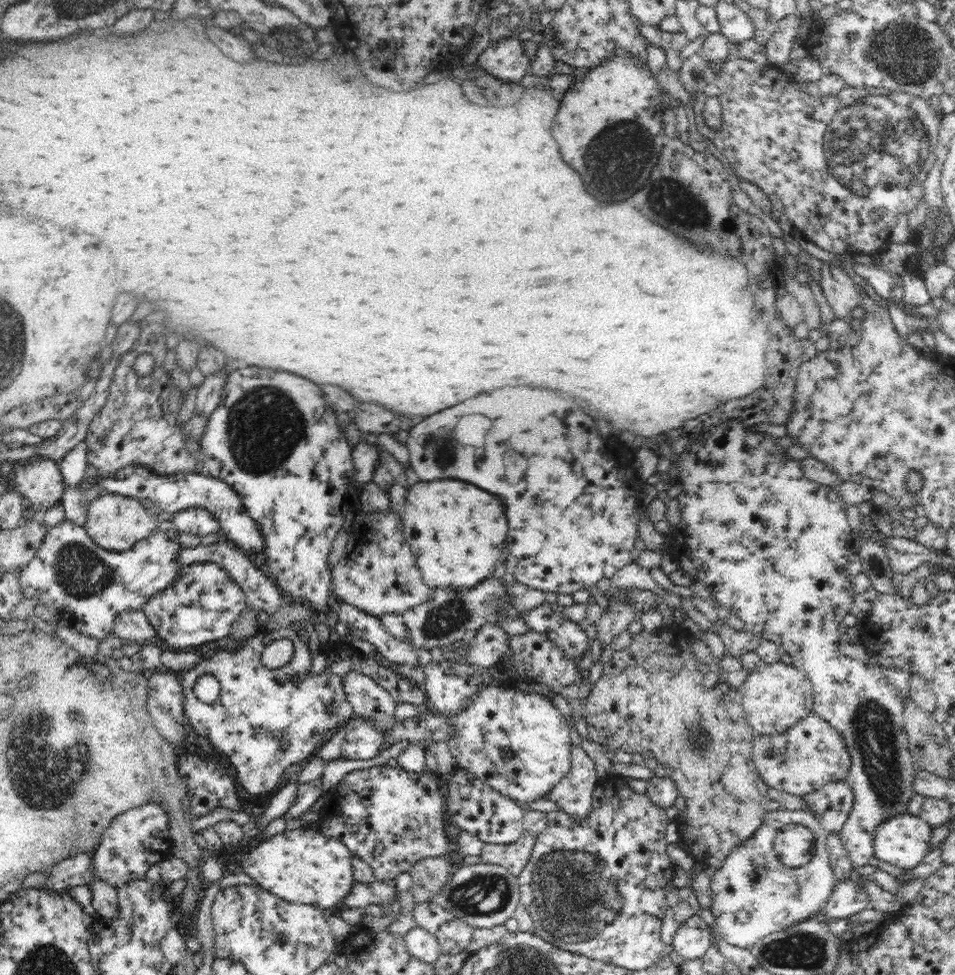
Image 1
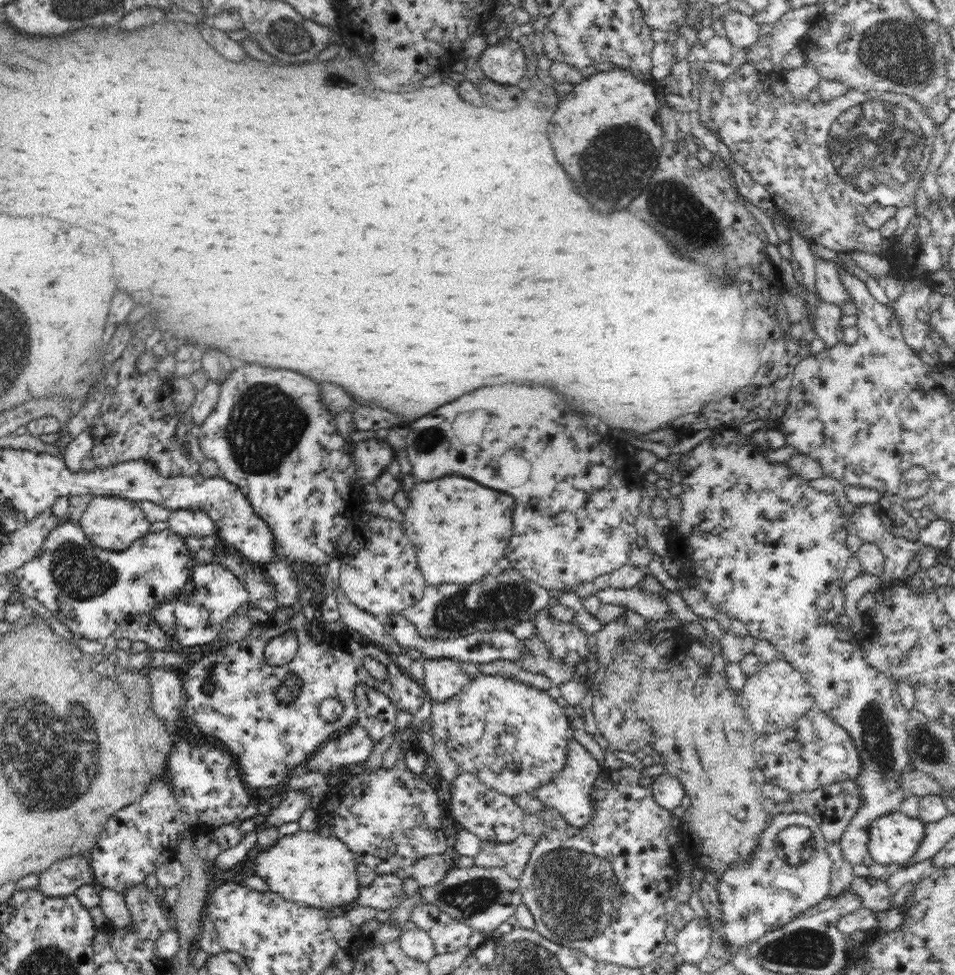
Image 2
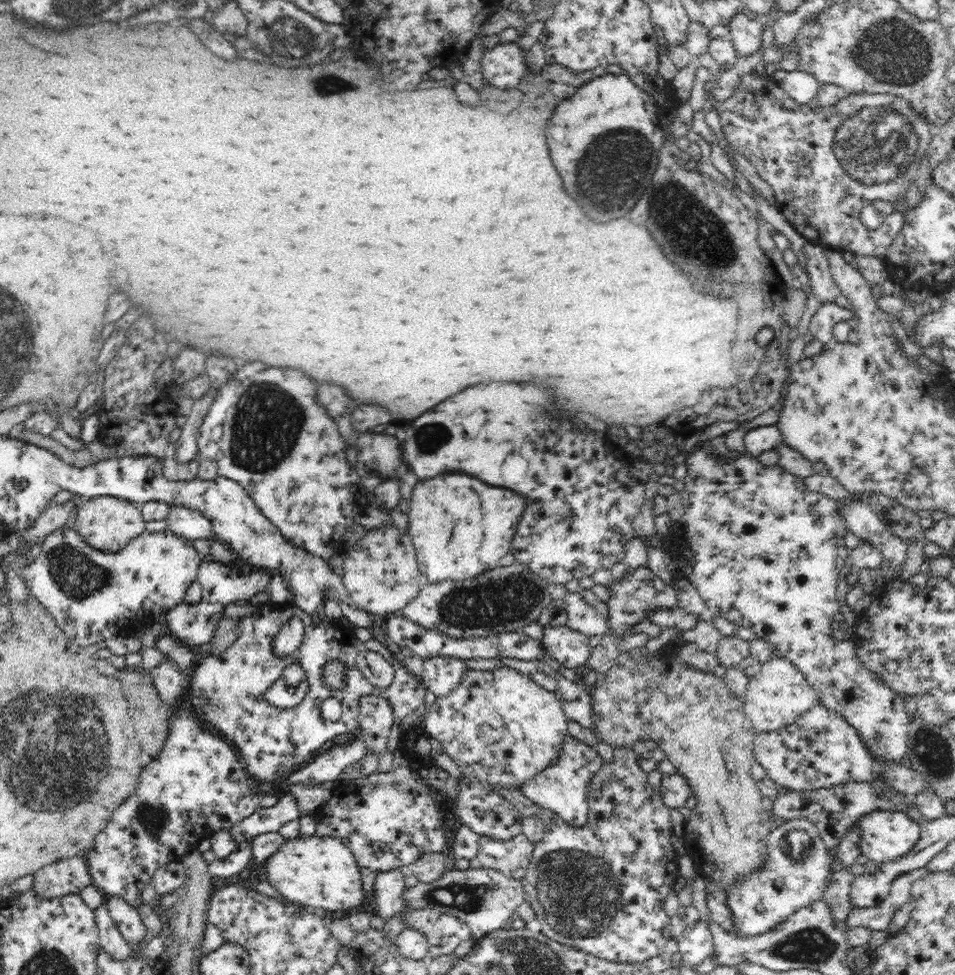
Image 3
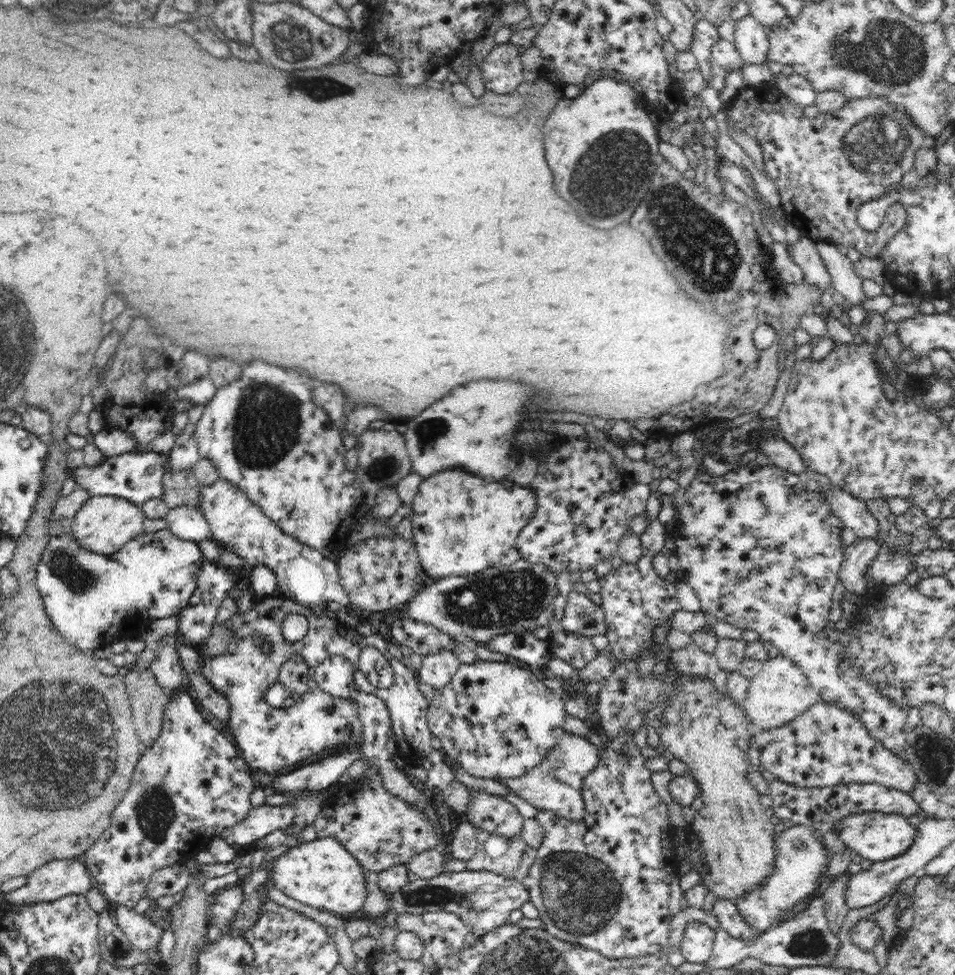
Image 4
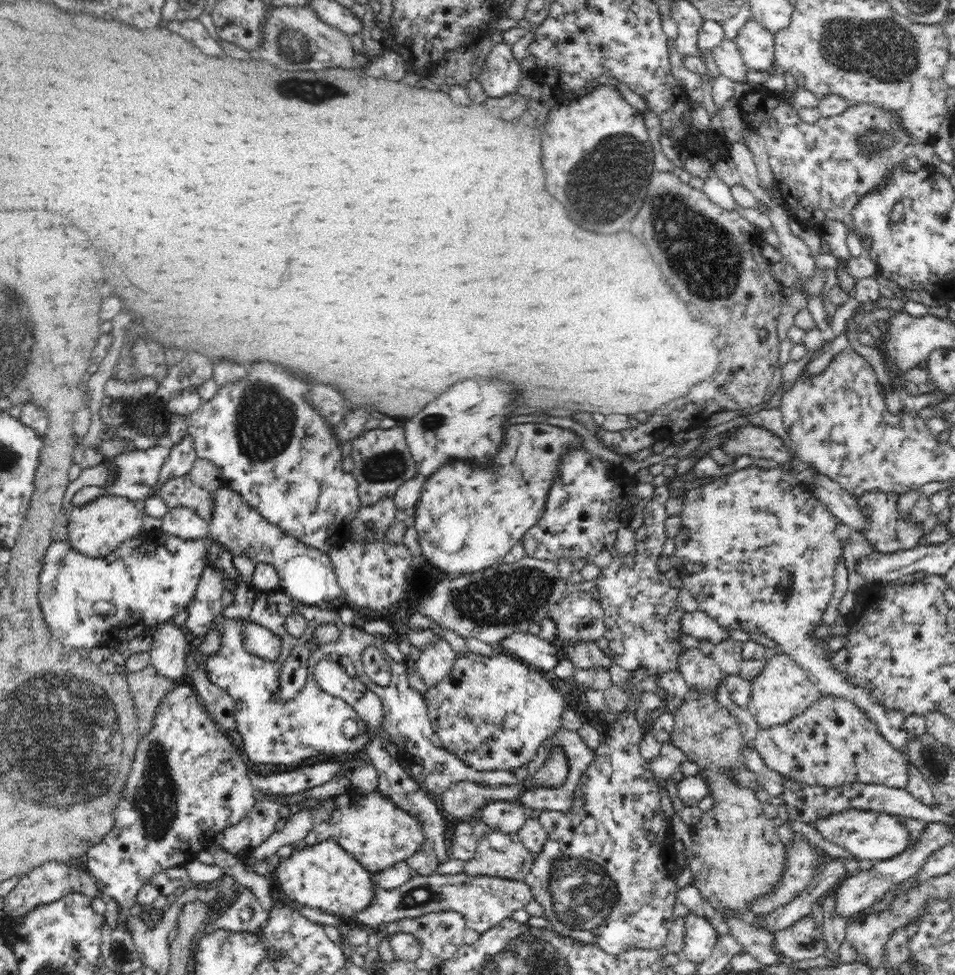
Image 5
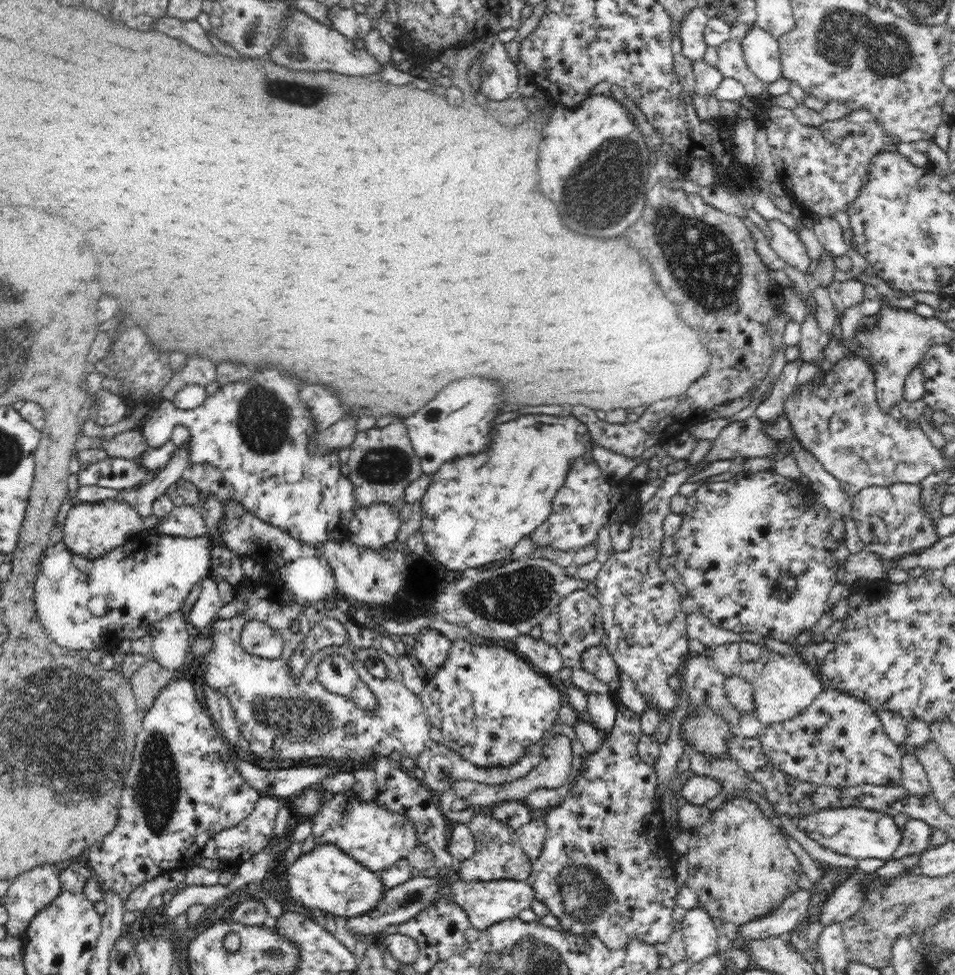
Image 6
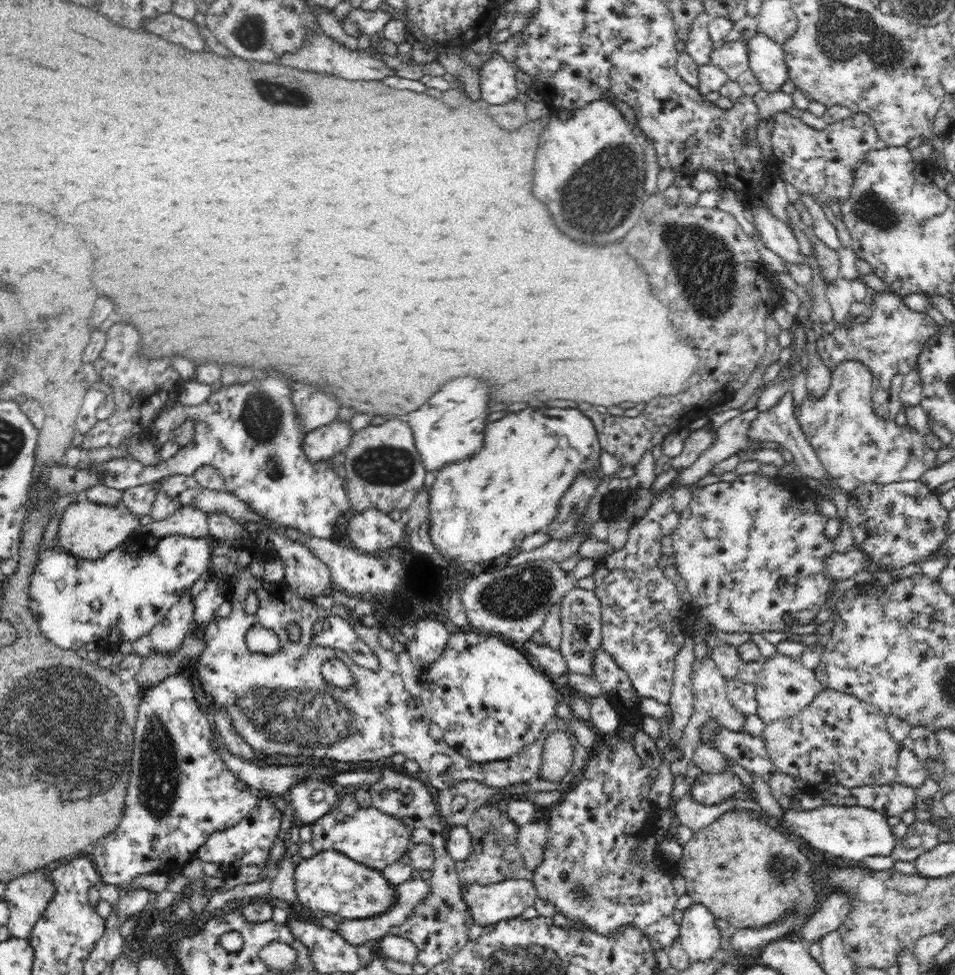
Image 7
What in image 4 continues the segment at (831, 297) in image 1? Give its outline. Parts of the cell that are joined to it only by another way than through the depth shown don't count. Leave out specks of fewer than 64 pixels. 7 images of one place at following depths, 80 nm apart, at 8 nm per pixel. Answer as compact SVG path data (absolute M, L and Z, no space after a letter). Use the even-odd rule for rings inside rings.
M800 236L790 252L792 260L804 271L804 281L823 293L832 287L831 277L815 243L813 239Z

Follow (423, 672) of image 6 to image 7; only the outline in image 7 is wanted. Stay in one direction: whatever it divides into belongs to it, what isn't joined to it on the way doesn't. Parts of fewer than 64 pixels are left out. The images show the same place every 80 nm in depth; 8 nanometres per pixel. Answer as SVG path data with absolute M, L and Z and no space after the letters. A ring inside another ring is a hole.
M422 618L416 622L407 652L421 671L427 671L445 651L451 628L444 619Z

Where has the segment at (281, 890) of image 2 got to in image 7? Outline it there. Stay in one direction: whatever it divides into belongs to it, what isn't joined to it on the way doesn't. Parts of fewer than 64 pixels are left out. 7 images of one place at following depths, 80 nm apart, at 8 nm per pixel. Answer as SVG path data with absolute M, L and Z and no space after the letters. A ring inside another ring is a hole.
M320 850L294 868L294 889L298 902L313 912L339 914L356 919L383 912L393 902L393 888L381 871L364 866L337 850Z

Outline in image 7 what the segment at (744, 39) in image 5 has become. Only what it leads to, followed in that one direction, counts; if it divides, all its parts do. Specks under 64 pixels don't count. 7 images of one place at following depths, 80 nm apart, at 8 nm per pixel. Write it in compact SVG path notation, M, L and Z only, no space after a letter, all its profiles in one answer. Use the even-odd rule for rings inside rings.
M760 32L748 39L746 44L749 68L761 84L761 89L768 92L776 92L788 80L788 70L784 61L782 46Z

